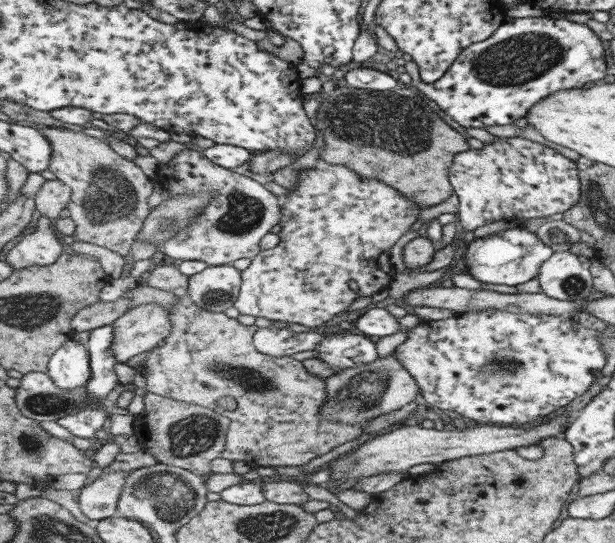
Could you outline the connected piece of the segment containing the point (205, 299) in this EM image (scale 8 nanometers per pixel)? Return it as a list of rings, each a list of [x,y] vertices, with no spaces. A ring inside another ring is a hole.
[[[232,265],[208,266],[190,276],[189,295],[204,310],[223,313],[235,307],[242,290],[242,271]]]

